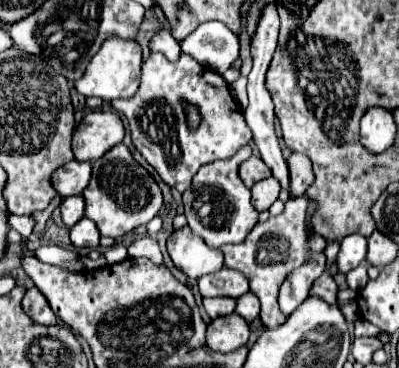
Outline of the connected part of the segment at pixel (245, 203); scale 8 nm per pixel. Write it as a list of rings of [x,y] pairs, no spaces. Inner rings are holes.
[[[242,147],[234,157],[214,161],[198,169],[192,185],[182,193],[184,215],[188,227],[200,235],[208,247],[222,247],[226,243],[242,243],[252,227],[258,223],[258,211],[250,203],[250,189],[238,175],[238,165],[252,155],[250,147]]]

